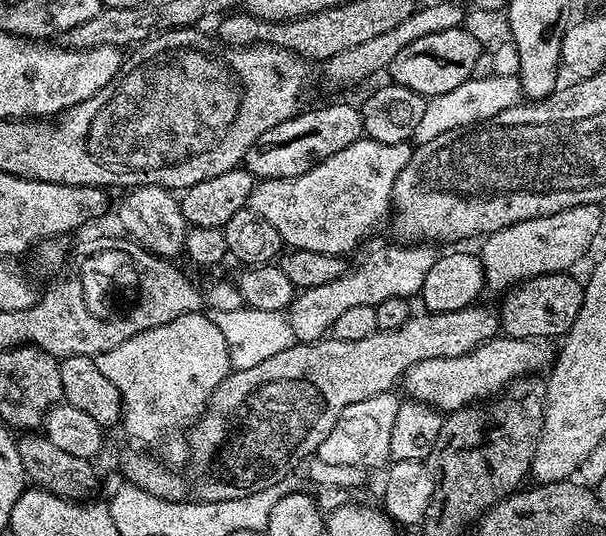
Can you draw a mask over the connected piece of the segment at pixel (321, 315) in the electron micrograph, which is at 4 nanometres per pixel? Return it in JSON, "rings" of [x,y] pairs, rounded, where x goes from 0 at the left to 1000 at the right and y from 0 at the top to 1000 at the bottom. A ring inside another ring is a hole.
{"rings":[[[706,451],[653,459],[612,470],[584,506],[583,500],[571,504],[566,517],[545,524],[541,532],[502,537],[474,580],[488,631],[500,640],[520,640],[548,619],[550,608],[559,591],[566,591],[566,584],[573,584],[573,576],[591,575],[592,569],[622,575],[632,562],[645,562],[645,554],[675,558],[686,552],[700,532],[705,509],[718,494],[724,468]]]}

